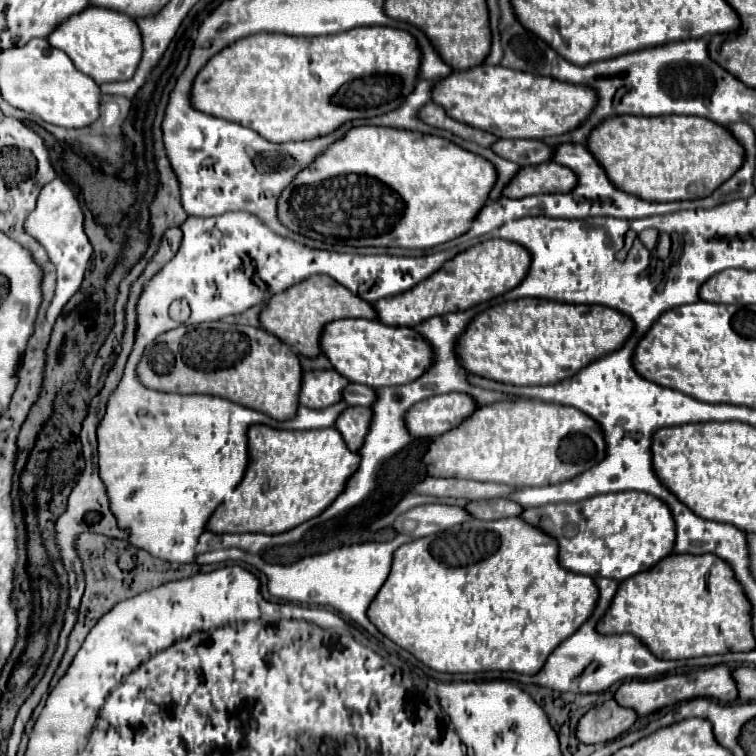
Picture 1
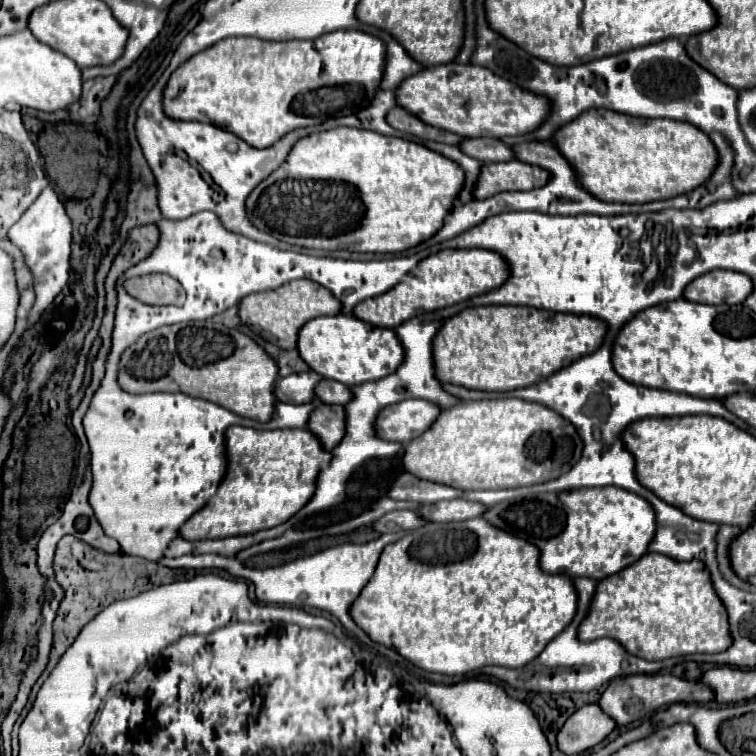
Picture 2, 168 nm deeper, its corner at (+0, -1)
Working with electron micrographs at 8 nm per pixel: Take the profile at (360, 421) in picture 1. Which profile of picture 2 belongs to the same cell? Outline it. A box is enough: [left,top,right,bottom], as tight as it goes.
[309,404,347,450]

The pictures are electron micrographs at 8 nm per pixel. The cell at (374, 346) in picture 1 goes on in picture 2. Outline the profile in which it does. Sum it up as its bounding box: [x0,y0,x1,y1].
[299,314,405,386]

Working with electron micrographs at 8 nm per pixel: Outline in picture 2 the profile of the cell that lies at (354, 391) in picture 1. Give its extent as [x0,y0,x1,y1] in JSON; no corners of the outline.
[317,380,353,404]

